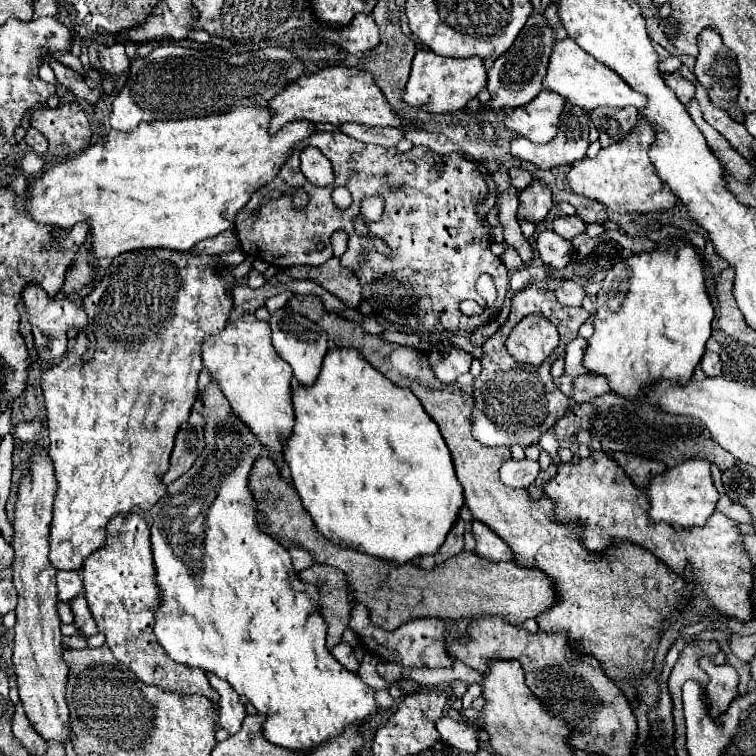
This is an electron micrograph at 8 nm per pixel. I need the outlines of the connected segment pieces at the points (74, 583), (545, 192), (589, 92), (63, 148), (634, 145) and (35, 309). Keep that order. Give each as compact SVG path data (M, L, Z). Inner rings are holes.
M60 570L58 574L56 574L56 582L58 582L58 598L62 600L62 602L70 602L72 598L76 598L78 594L82 594L82 578L80 578L80 574L76 572L76 570L70 570L70 572L66 572L66 570Z
M538 180L534 184L530 184L528 188L524 188L518 194L518 200L520 200L520 204L518 204L516 216L520 220L528 220L534 224L540 224L554 204L550 188Z
M572 38L564 40L554 40L546 78L544 78L544 88L558 92L564 96L570 104L582 108L582 110L594 110L598 106L636 106L644 108L646 98L640 92L634 92L614 70L586 54Z
M64 102L58 108L36 110L30 120L50 144L48 152L56 158L68 158L84 148L92 136L86 112L78 102Z
M640 120L634 130L620 142L602 148L596 158L584 158L570 166L568 184L572 192L578 196L586 196L604 204L606 210L626 214L626 212L662 212L672 208L678 198L670 192L670 188L656 178L652 164L648 160L648 150L654 142L654 130L648 122Z
M36 284L26 286L26 290L22 294L22 300L26 304L26 312L28 312L28 320L32 324L36 350L48 350L48 362L56 362L64 356L64 352L68 348L68 332L72 328L75 328L78 332L88 330L86 312L78 304L68 300L66 296L56 296L56 298L48 298L48 294L44 294L44 290L38 288ZM56 298L62 298L62 300L56 300Z

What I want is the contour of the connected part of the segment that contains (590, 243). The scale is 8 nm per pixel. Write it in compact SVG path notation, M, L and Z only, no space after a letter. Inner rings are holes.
M582 234L572 238L570 242L574 246L574 254L570 258L570 264L560 270L560 274L562 278L572 280L580 286L586 286L588 282L602 282L606 278L606 272L622 256L626 256L626 246L604 236L590 238Z

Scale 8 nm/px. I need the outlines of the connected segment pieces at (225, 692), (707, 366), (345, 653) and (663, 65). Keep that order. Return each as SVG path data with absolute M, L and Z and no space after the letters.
M208 676L212 688L220 694L220 710L218 710L218 724L228 730L228 734L236 734L242 728L242 720L246 716L244 704L240 704L238 694L226 686L226 682L222 682L222 678L216 676Z
M706 352L702 356L700 366L702 366L706 376L720 376L722 374L722 362L720 362L720 356L716 352Z
M340 642L338 646L334 646L332 656L334 656L346 670L350 670L350 672L358 672L358 666L360 666L360 664L358 664L358 660L356 660L352 648L350 648L346 642Z
M654 44L654 48L656 48L656 52L658 52L660 70L662 70L662 72L676 72L676 70L680 70L680 66L682 66L680 58L672 56L672 54L670 54L668 50L664 50L660 44Z

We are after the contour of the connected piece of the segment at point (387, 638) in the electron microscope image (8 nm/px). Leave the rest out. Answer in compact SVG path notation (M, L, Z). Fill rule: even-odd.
M356 604L352 608L348 626L384 662L394 662L394 664L400 664L404 668L422 668L422 666L424 668L450 668L454 664L454 660L450 656L446 656L446 650L442 648L444 646L442 632L444 632L444 626L446 626L444 620L434 620L434 618L410 620L410 622L402 624L400 628L396 628L392 632L386 632L386 630L380 630L376 626L372 626L372 622L368 618L368 610L362 604Z

